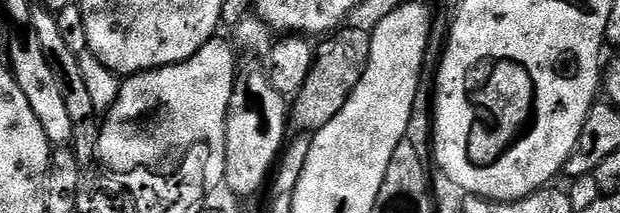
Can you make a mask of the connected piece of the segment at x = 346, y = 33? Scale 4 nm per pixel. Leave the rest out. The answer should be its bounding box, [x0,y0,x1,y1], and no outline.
[288,27,371,137]

